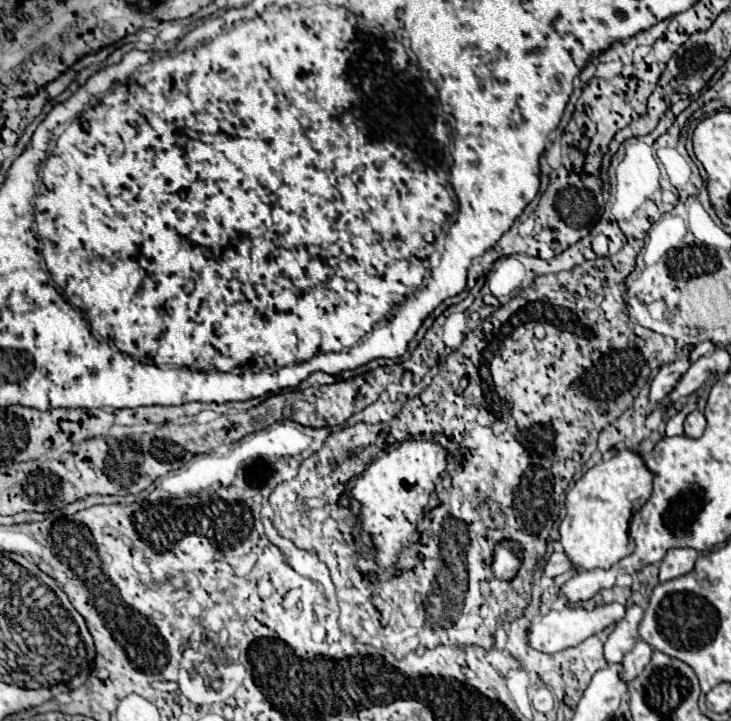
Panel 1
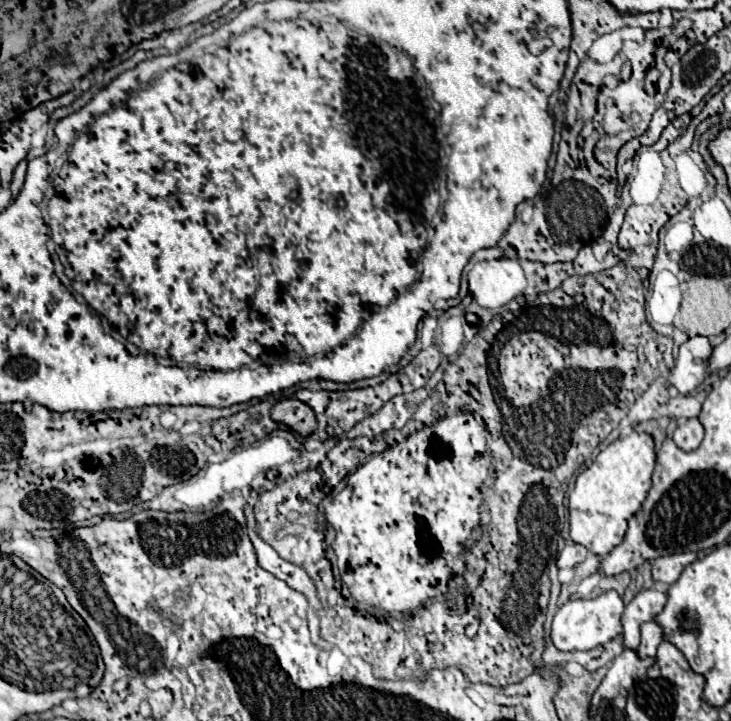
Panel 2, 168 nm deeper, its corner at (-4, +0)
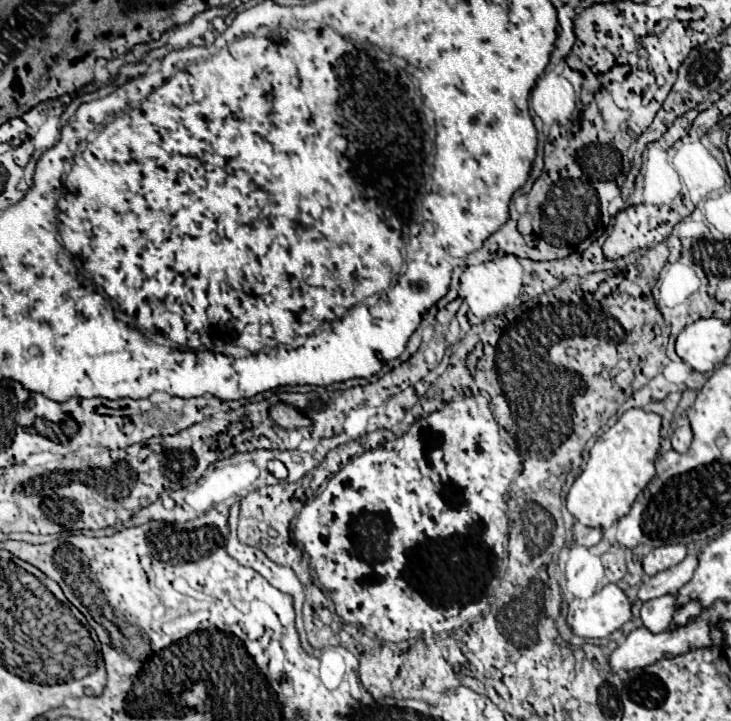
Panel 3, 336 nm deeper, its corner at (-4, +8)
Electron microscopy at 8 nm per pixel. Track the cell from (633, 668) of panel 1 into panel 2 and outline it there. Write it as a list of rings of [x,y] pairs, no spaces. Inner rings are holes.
[[[648,621],[642,627],[642,641],[638,647],[638,655],[640,657],[654,657],[656,655],[656,647],[662,643],[664,635],[662,635],[662,627],[656,621]]]

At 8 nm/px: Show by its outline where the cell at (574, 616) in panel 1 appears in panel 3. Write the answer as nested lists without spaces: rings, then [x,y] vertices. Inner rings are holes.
[[[610,583],[602,591],[594,593],[584,603],[574,599],[568,605],[566,623],[570,631],[584,639],[608,637],[618,631],[630,619],[630,601],[624,591]]]

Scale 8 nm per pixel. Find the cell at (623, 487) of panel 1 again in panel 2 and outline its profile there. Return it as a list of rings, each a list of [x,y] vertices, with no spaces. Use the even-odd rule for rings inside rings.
[[[632,431],[602,449],[592,465],[578,475],[576,487],[568,497],[572,541],[596,555],[608,555],[622,541],[628,519],[640,509],[652,487],[654,461],[654,441],[648,433]]]

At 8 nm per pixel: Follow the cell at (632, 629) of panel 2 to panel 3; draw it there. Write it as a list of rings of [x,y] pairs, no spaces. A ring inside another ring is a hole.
[[[688,555],[676,567],[670,567],[668,571],[662,571],[662,573],[646,579],[640,587],[640,591],[638,591],[638,599],[642,603],[646,603],[650,599],[656,599],[656,597],[662,597],[662,595],[668,595],[668,593],[676,595],[678,589],[688,583],[694,569],[696,569],[696,557]]]

